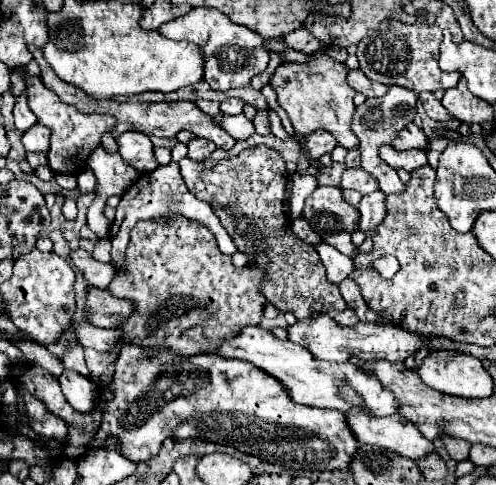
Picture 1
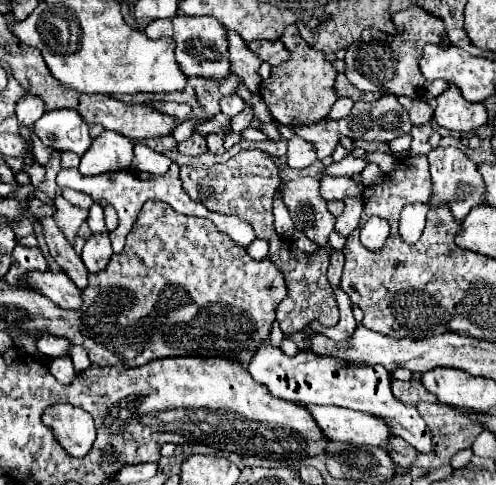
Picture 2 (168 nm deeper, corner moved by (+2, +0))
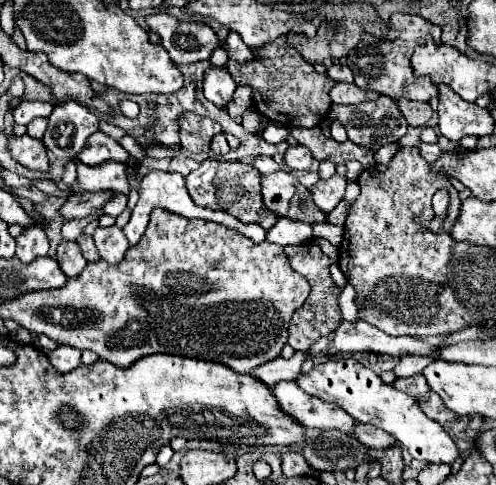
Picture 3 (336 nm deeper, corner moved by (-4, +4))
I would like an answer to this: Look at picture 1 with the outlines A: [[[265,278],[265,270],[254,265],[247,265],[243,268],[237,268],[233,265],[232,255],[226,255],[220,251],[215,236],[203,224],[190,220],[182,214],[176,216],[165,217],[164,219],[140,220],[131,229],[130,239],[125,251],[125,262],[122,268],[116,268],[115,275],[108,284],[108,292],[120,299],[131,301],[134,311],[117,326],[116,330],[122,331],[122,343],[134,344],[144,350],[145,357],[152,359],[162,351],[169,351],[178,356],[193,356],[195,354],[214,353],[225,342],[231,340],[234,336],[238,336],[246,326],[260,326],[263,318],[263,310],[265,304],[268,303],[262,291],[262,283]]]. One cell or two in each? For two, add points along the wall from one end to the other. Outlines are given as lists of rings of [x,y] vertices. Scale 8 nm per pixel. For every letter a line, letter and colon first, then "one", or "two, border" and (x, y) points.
A: one

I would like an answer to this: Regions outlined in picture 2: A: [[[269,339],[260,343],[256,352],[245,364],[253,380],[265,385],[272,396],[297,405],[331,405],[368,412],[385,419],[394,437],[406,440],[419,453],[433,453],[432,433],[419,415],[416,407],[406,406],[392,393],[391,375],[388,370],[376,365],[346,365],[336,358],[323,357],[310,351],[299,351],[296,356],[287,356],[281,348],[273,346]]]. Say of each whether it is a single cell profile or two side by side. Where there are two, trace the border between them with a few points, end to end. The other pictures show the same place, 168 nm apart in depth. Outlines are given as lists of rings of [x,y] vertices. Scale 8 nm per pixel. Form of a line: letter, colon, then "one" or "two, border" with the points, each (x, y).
A: one

